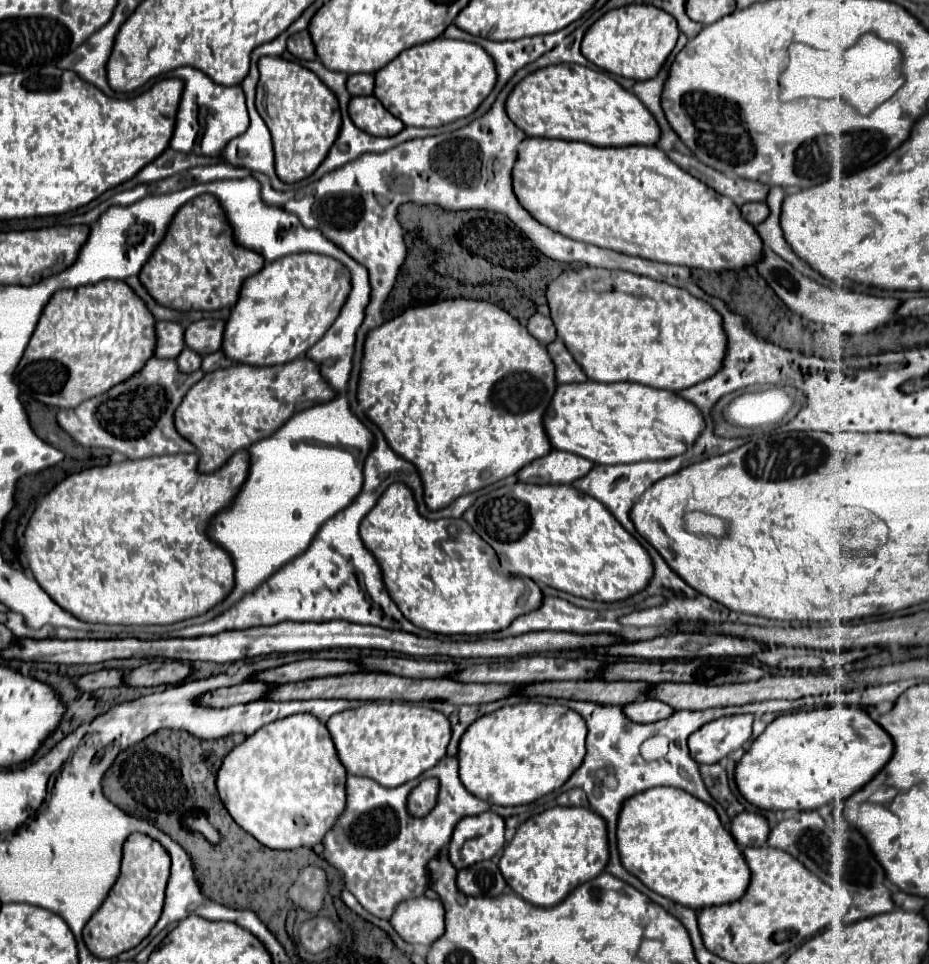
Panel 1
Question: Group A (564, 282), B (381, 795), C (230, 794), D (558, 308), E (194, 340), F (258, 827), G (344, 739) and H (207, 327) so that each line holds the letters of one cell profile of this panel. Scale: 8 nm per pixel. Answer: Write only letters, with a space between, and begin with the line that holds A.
A D
B
C F
E H
G

